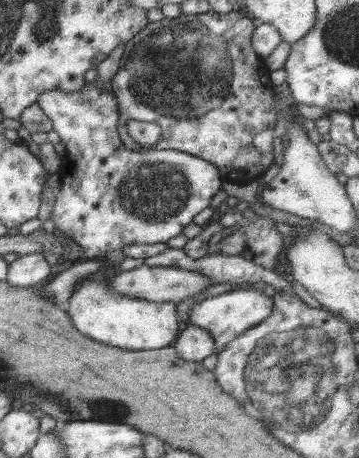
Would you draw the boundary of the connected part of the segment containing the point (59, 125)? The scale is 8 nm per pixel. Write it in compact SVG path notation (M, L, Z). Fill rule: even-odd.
M87 83L83 90L67 93L49 90L38 98L44 113L53 121L53 131L65 149L65 164L61 167L61 187L55 195L51 217L54 227L71 237L87 260L100 259L106 251L119 250L131 244L159 244L179 235L181 229L202 209L225 181L217 168L204 159L183 151L163 149L160 145L145 151L131 151L120 140L117 125L116 96L108 88ZM137 169L137 175L130 171Z

